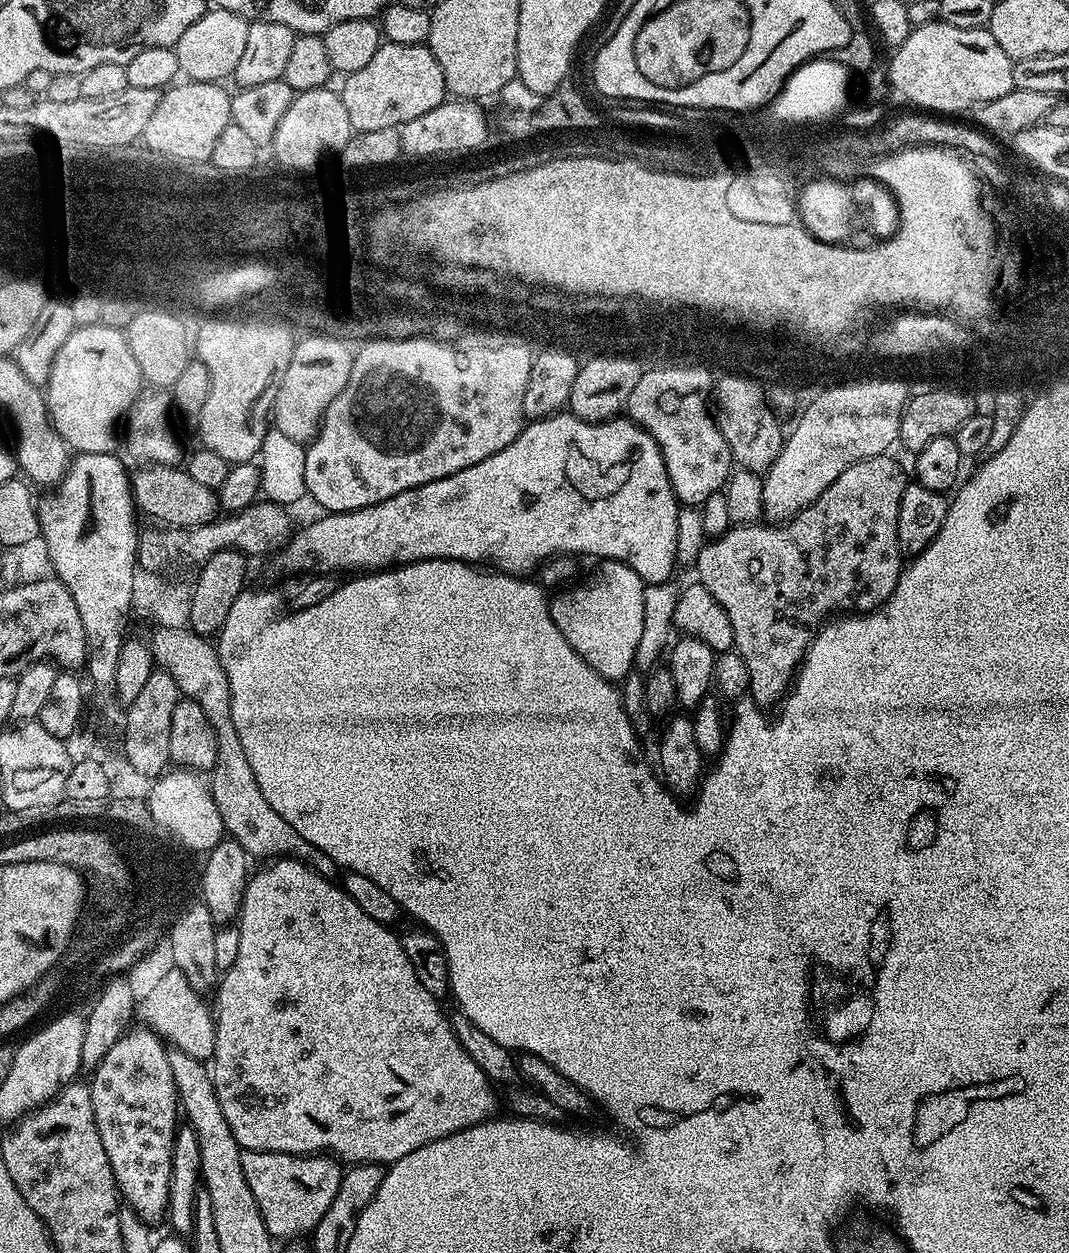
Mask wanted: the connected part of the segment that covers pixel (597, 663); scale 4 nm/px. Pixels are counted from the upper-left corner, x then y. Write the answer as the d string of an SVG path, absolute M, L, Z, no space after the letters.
M606 560L599 566L585 584L557 591L548 604L548 613L562 638L574 646L595 672L602 678L620 682L633 671L635 651L641 641L645 582L630 566L617 560Z

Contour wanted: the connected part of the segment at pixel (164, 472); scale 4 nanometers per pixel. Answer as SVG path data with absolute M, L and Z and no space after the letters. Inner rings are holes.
M153 464L151 466L137 467L137 472L131 473L132 498L136 502L136 507L141 513L153 516L154 521L164 526L173 528L192 528L200 524L210 523L217 519L221 511L220 502L217 493L213 489L202 486L197 479L192 478L190 474L180 466L169 466L167 464Z

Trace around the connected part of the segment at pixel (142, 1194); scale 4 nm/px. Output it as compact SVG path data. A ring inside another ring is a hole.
M137 1026L133 1032L132 1029L125 1031L118 1042L106 1050L102 1062L90 1076L94 1122L98 1126L98 1138L102 1138L102 1150L106 1150L106 1158L114 1174L117 1193L121 1201L136 1212L138 1219L149 1226L163 1221L168 1210L170 1158L178 1127L177 1094L167 1052L165 1041L155 1032Z

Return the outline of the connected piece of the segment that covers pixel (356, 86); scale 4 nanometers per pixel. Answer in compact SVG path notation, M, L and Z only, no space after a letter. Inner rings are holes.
M381 43L378 54L362 66L362 70L354 70L343 77L344 88L339 89L342 102L346 102L346 114L350 114L350 122L356 132L366 130L386 130L399 128L410 122L410 118L418 118L418 114L426 114L426 110L434 110L434 106L443 104L448 87L442 78L442 66L438 66L438 58L428 48L427 43L414 46Z

